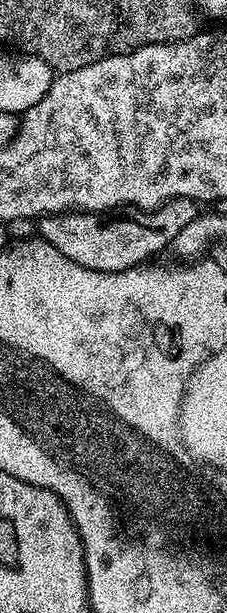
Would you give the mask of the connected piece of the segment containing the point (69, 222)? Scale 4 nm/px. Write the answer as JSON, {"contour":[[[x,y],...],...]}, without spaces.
{"contour":[[[173,199],[154,211],[122,209],[117,213],[92,211],[68,211],[60,215],[48,215],[37,220],[37,234],[51,243],[68,261],[84,265],[84,269],[116,273],[143,266],[153,255],[169,248],[170,242],[200,214],[199,204],[192,199]]]}

